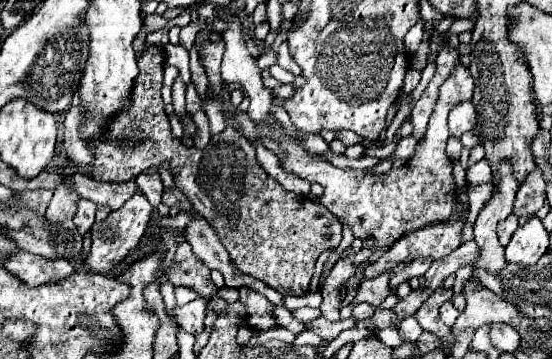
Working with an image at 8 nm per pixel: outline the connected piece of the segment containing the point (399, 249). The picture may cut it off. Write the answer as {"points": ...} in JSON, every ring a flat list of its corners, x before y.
{"points":[[437,222,425,228,419,228,415,232,409,232,401,236,389,248,389,252,385,252,385,256,369,264,363,272,363,278,377,276,379,272,393,268,399,262,411,262,419,256,429,256,431,260,443,258,461,246,461,232,463,232,463,222,457,222,457,224]]}

